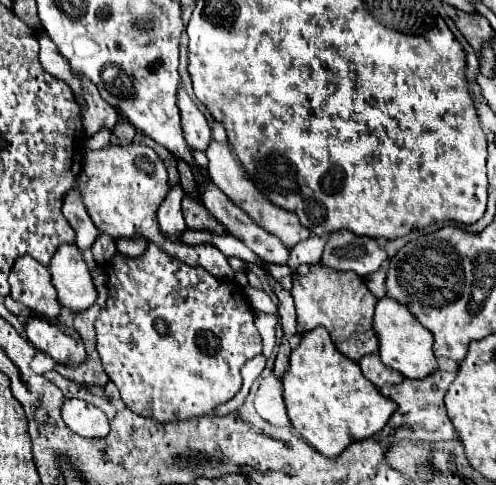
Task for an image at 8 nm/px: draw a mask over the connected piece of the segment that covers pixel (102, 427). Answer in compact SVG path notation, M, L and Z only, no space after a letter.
M78 398L64 400L62 420L72 432L84 438L104 438L110 432L106 414L100 408Z

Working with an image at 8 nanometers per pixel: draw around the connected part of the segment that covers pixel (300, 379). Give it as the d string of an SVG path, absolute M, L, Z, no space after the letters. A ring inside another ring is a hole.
M314 328L302 336L302 342L290 354L290 368L282 376L282 386L284 402L294 430L302 434L308 440L308 444L312 444L326 458L338 458L352 442L360 442L378 434L398 408L390 398L382 396L370 380L364 380L364 374L360 372L354 360L346 358L336 350L324 328Z

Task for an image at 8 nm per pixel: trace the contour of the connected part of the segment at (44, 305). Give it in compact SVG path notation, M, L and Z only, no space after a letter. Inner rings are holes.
M32 256L16 258L10 276L10 296L40 316L56 318L62 310L58 302L56 288L52 284L52 276L46 266L40 266Z

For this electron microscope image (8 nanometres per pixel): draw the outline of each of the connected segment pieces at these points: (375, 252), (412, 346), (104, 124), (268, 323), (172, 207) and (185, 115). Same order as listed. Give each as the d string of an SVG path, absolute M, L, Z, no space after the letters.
M344 230L330 234L318 266L338 272L356 272L364 278L376 272L384 258L386 252L374 238L356 236Z
M388 296L378 300L372 328L378 338L380 360L386 366L402 372L408 378L426 378L438 368L436 358L432 354L432 334L408 312L408 308L404 308L402 304L396 304L396 300Z
M82 76L82 82L84 82L84 100L86 100L86 108L82 110L82 122L84 122L86 134L94 136L102 128L112 130L114 124L118 122L116 110L102 100L102 96L98 94L98 88L88 78Z
M256 314L256 328L262 336L262 354L266 358L270 358L274 348L276 348L276 324L278 324L276 316Z
M174 184L166 196L166 202L160 204L160 212L158 212L158 220L160 220L160 228L164 234L180 234L186 230L186 222L180 210L180 202L182 202L184 190L180 184Z
M184 86L178 88L178 110L180 110L182 130L184 130L184 138L186 138L188 146L196 148L196 150L204 150L210 140L210 126L208 126L204 114L198 110L198 106L186 94Z

